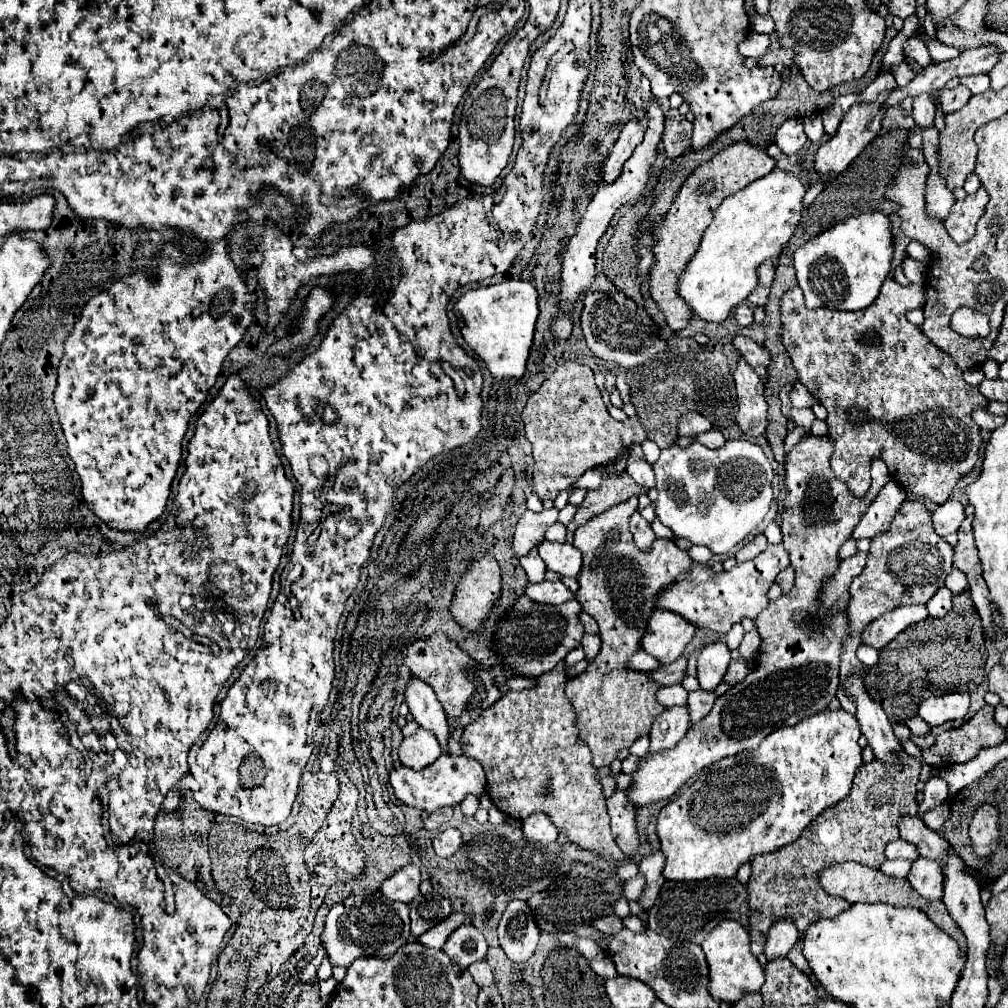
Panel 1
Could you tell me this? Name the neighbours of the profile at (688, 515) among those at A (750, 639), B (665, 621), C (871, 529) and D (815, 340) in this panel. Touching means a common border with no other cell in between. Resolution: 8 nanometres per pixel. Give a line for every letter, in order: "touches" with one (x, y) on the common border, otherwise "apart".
A: apart
B: apart
C: apart
D: apart

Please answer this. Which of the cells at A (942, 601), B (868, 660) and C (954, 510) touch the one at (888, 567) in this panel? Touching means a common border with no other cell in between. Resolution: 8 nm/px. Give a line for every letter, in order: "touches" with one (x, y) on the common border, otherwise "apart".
A: touches (933, 594)
B: touches (856, 655)
C: touches (933, 527)

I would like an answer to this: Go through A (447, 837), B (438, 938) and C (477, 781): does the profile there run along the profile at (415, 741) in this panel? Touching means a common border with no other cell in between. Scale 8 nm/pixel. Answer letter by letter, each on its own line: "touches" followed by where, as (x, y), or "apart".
A: apart
B: apart
C: touches (423, 767)

